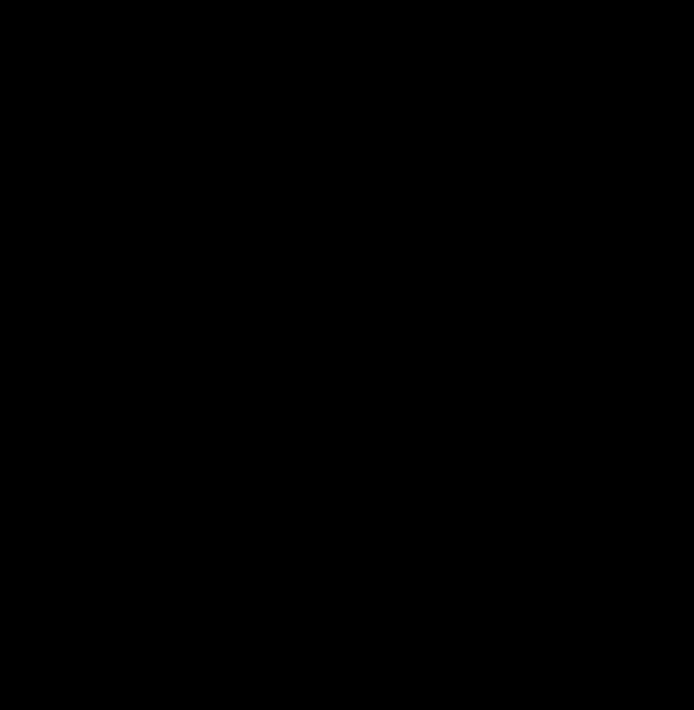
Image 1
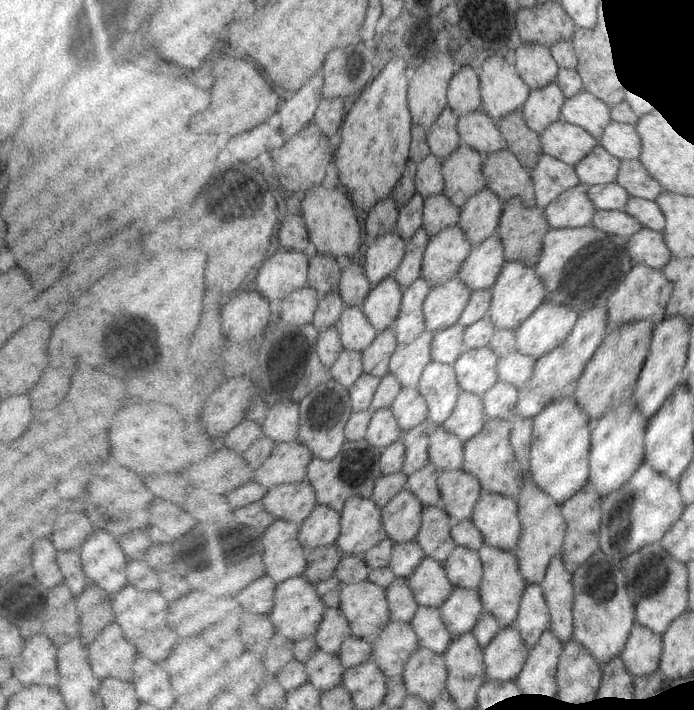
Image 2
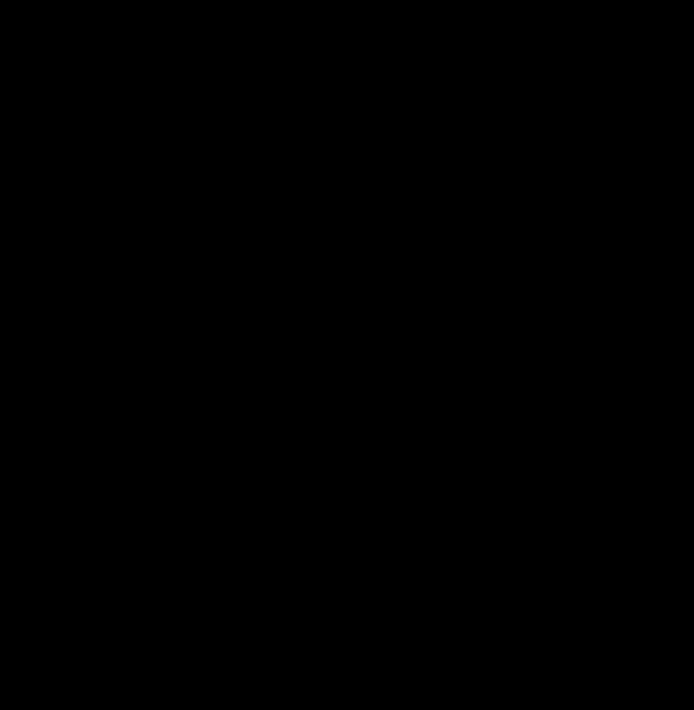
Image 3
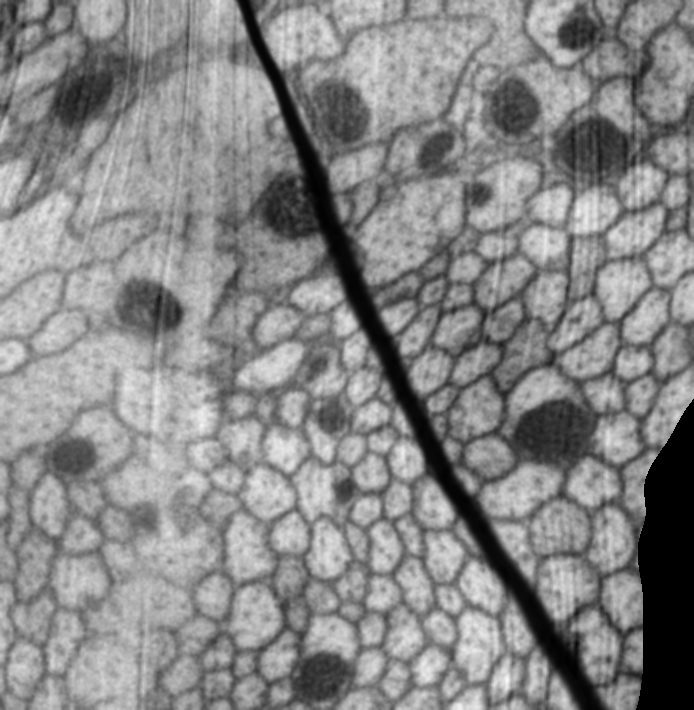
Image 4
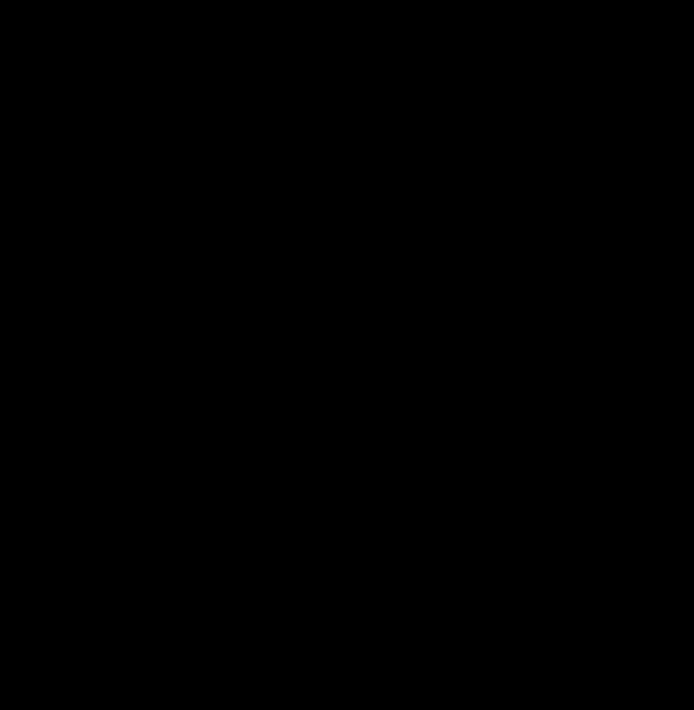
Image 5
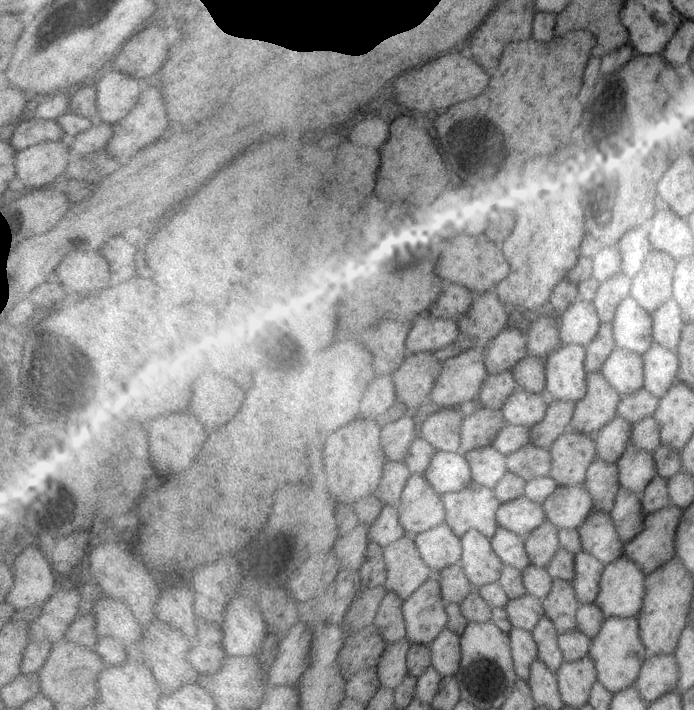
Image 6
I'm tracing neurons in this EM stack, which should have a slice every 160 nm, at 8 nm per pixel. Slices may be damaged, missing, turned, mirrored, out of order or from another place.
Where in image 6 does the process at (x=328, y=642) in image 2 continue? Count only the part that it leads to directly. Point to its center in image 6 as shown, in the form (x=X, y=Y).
(x=447, y=652)

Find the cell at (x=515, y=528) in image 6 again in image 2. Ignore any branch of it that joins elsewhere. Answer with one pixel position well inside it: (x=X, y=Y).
(x=383, y=431)

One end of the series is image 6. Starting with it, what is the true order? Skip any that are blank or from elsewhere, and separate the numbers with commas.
6, 4, 2

